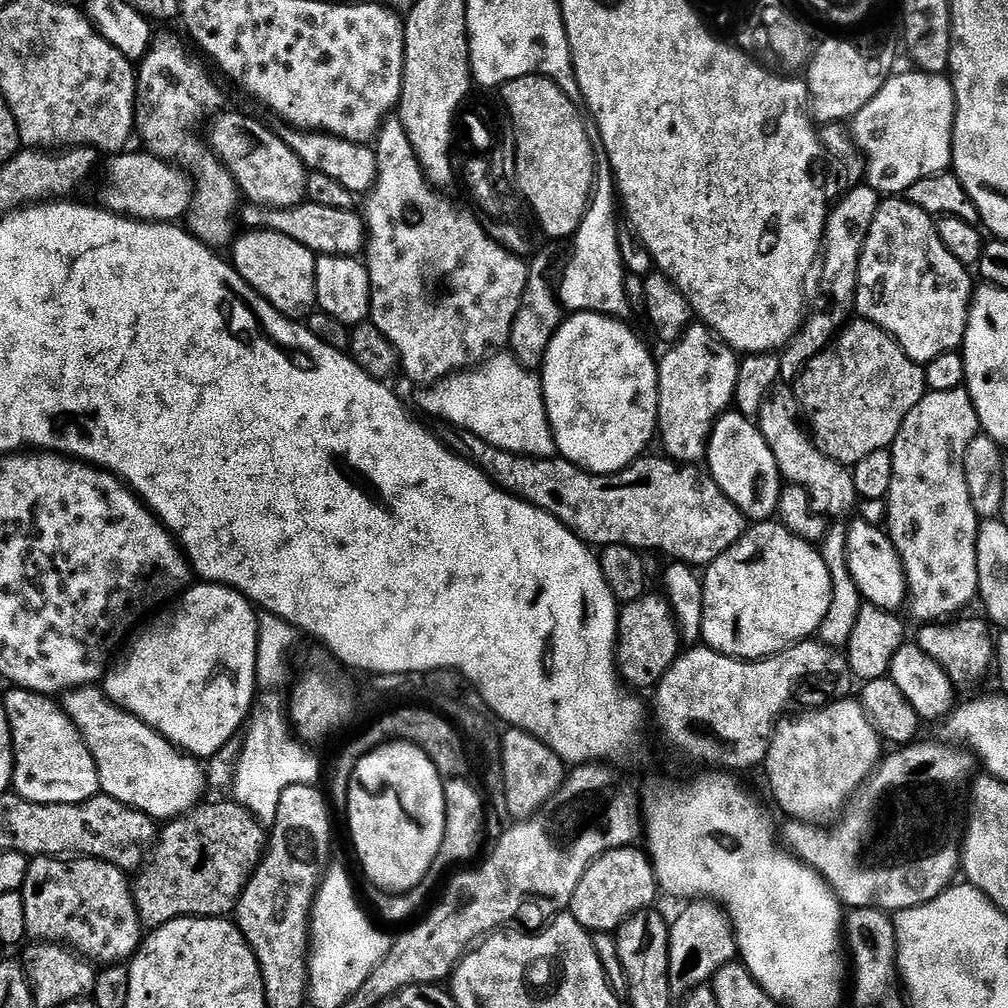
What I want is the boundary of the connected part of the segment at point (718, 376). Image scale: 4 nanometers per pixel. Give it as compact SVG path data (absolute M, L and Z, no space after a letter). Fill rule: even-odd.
M693 322L681 340L667 349L668 353L658 360L658 440L664 443L663 455L677 464L696 466L708 455L708 439L716 421L733 407L738 386L741 357L712 329Z

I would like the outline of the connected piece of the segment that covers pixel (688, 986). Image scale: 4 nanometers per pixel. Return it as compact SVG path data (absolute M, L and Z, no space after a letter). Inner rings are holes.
M701 898L689 903L688 908L668 930L668 953L670 954L670 982L673 993L687 994L695 988L705 987L722 966L737 959L736 933L725 909Z

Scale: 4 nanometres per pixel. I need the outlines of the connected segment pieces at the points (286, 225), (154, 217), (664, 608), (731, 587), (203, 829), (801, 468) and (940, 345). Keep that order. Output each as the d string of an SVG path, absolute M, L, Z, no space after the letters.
M311 202L295 204L293 208L265 208L252 206L248 212L248 226L254 230L267 230L286 234L294 242L302 242L310 251L321 257L334 256L359 257L366 248L366 225L363 215L353 210L330 210L330 206L318 206Z
M125 150L109 159L112 161L108 164L108 177L104 180L103 207L117 216L149 222L176 222L185 217L192 205L192 177L147 150L132 151Z
M645 594L641 600L623 605L618 612L618 671L625 685L655 689L682 652L682 637L672 605L663 595Z
M756 522L730 550L702 572L704 605L700 640L723 655L743 661L760 661L786 651L792 644L815 637L830 610L831 576L821 553L779 522Z
M235 802L207 804L197 806L188 815L163 825L143 865L146 874L138 874L135 877L134 887L138 889L136 909L145 929L160 928L166 922L174 922L179 916L224 918L235 913L236 904L240 901L240 895L244 892L248 879L264 859L266 828L250 809L243 808Z
M784 386L773 391L768 399L764 401L762 410L758 417L758 427L766 438L770 450L780 467L780 475L788 484L797 484L811 494L813 501L825 513L833 517L840 516L843 512L848 512L857 507L858 497L856 488L852 485L852 473L845 465L834 462L826 458L816 449L816 442L807 431L800 429L800 424L796 419L801 419L802 409L794 395L791 387Z
M906 198L881 199L878 206L878 214L874 214L874 226L870 226L870 234L866 238L866 246L862 250L862 258L858 266L858 282L856 283L855 311L858 313L859 319L868 320L872 324L876 324L884 332L890 333L902 346L902 350L906 350L908 357L915 364L921 366L928 364L934 358L938 358L938 354L957 351L963 345L964 335L968 329L968 312L972 308L974 295L973 273L965 268L962 262L958 262L958 258L954 258L954 254L950 254L950 250L946 250L946 246L942 246L942 238L938 234L936 226L937 221L933 216L926 214L926 210L918 210L918 206L914 206Z

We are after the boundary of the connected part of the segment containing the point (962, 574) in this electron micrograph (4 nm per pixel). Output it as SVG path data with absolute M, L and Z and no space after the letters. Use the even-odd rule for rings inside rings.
M967 387L941 392L925 391L922 402L906 414L906 422L902 422L902 430L898 430L898 438L894 438L890 449L894 479L890 481L890 494L886 501L886 531L898 550L908 579L907 611L912 611L913 618L921 620L919 623L924 626L959 617L963 613L960 611L980 595L976 539L981 521L970 502L970 486L966 486L964 469L968 447L980 431L980 419Z

